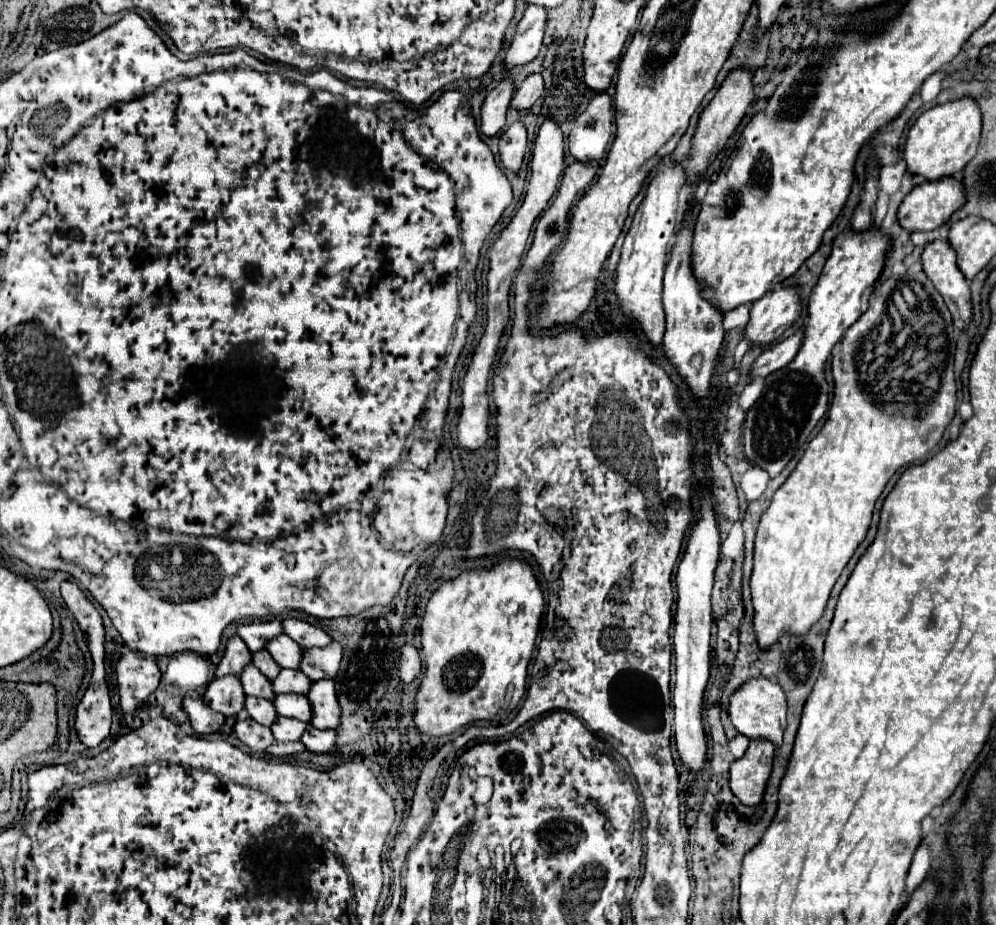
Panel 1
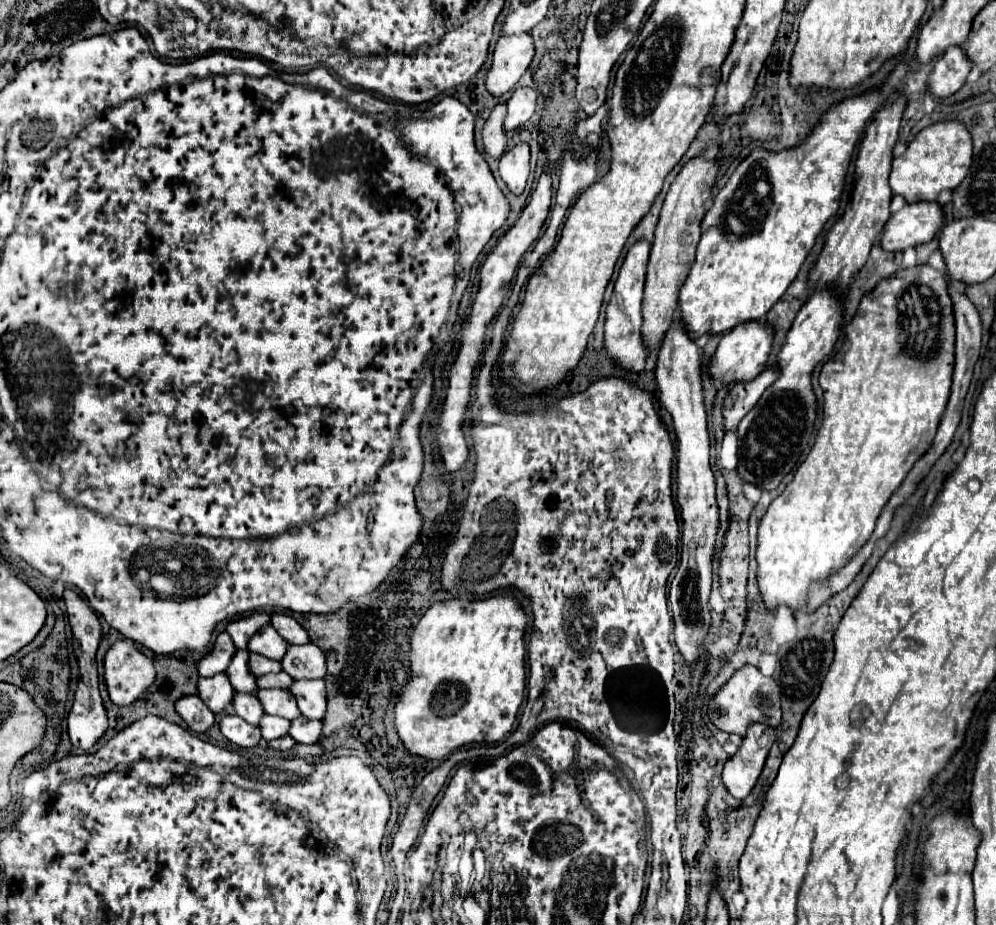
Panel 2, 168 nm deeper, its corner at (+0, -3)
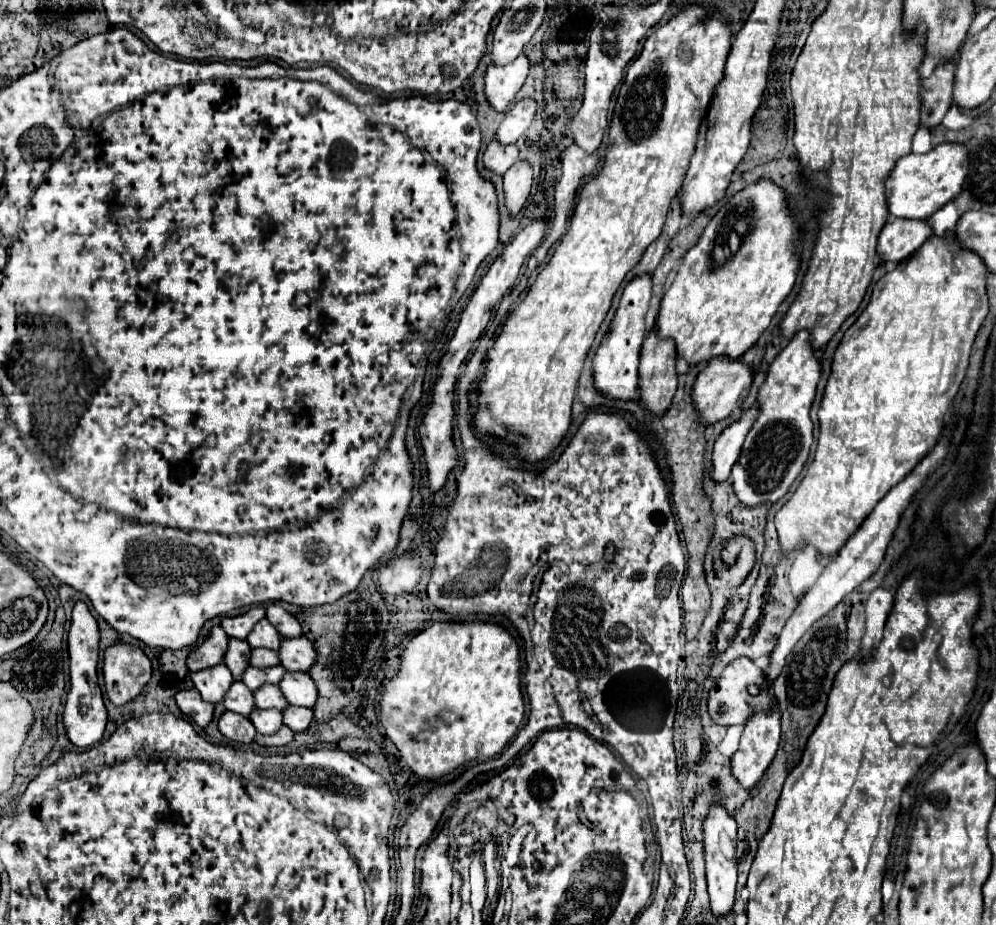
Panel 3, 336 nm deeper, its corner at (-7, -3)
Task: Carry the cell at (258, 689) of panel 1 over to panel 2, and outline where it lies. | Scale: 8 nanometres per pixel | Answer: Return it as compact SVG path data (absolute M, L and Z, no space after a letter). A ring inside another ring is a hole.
M238 650L234 654L230 666L226 668L226 676L234 690L242 690L242 692L258 690L254 688L254 676L250 674L250 668L248 668L248 650Z

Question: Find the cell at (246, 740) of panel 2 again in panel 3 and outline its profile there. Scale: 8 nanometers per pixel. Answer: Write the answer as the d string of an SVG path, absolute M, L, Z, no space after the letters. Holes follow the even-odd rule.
M225 712L219 718L219 730L223 736L235 740L235 742L253 742L253 738L257 736L255 726L249 722L249 718L241 716L241 714L233 714L233 712Z

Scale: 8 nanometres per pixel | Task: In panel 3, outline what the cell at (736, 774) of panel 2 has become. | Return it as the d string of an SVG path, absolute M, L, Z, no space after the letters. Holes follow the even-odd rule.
M757 712L745 724L739 750L731 758L731 774L745 786L753 788L771 760L775 758L781 736L781 714L775 712Z

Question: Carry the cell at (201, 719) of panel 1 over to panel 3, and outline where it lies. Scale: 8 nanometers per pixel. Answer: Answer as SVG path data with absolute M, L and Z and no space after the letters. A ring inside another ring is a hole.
M195 688L193 690L181 690L181 692L177 692L175 700L177 700L179 710L185 716L189 716L197 726L207 728L211 724L211 720L213 720L213 704L205 702L201 698L201 694L197 694Z

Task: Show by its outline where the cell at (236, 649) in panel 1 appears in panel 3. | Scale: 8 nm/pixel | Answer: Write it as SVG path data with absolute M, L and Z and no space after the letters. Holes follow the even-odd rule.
M215 626L209 632L209 638L189 652L187 668L191 672L197 672L197 670L205 670L221 664L225 658L227 646L229 646L229 636L225 634L225 630L221 630L221 626Z

